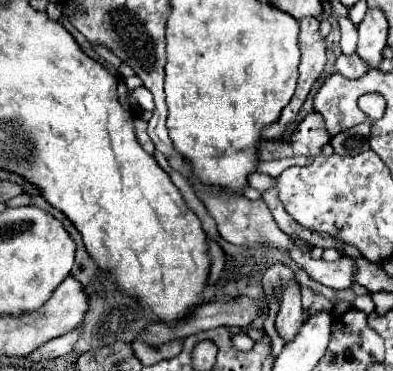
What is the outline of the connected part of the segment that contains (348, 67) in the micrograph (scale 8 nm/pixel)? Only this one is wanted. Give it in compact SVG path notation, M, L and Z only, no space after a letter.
M340 54L334 62L334 68L336 72L342 74L342 76L348 76L348 78L358 78L360 74L366 72L366 62L362 62L356 54Z

